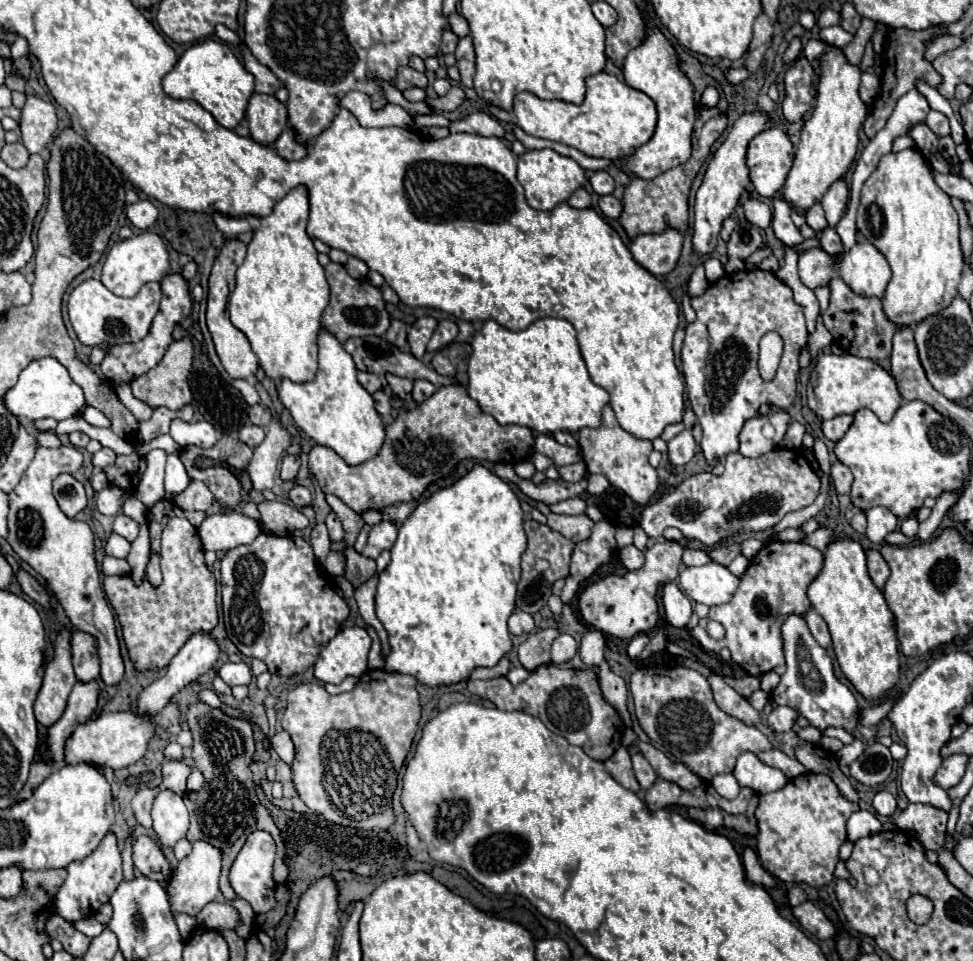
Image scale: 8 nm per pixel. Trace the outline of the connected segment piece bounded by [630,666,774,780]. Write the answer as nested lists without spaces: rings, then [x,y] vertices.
[[[682,666],[640,668],[630,678],[630,692],[636,718],[648,738],[704,780],[732,772],[734,762],[742,752],[758,754],[774,748],[756,726],[744,726],[716,706],[708,680],[696,670]]]

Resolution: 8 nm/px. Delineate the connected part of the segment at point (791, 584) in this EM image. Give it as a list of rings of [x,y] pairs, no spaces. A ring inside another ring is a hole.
[[[768,542],[750,562],[748,570],[740,578],[740,586],[728,604],[712,606],[708,616],[690,632],[704,650],[720,652],[728,648],[732,660],[740,664],[748,674],[762,676],[784,664],[782,652],[782,624],[792,612],[808,612],[810,600],[806,596],[808,584],[818,576],[824,564],[824,552],[806,542]],[[708,620],[716,620],[724,626],[724,640],[714,640],[704,630]]]

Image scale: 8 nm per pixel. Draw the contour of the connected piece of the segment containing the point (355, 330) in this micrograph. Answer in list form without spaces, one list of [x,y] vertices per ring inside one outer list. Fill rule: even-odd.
[[[330,262],[326,266],[326,278],[330,284],[330,304],[322,314],[322,326],[338,338],[338,342],[346,342],[352,336],[382,336],[390,326],[390,316],[384,306],[384,298],[380,288],[372,286],[368,280],[352,278],[342,264]]]

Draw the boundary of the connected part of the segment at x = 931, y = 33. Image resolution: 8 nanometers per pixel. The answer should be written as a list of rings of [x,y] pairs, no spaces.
[[[930,26],[930,28],[926,28],[926,30],[908,30],[908,28],[896,28],[896,30],[892,30],[890,34],[888,34],[888,50],[886,50],[886,54],[888,54],[888,62],[892,62],[894,64],[894,72],[886,72],[884,76],[882,76],[882,90],[880,90],[880,96],[876,98],[876,102],[872,104],[872,108],[870,108],[870,114],[868,114],[868,118],[866,118],[866,122],[864,122],[864,134],[868,136],[868,138],[874,138],[876,136],[876,132],[880,130],[880,128],[884,128],[884,124],[886,124],[886,120],[888,120],[888,116],[892,114],[892,110],[894,110],[894,102],[900,98],[900,96],[904,96],[908,90],[912,90],[914,86],[916,86],[916,82],[918,80],[924,80],[928,86],[932,86],[932,88],[938,88],[940,84],[942,84],[942,76],[932,68],[932,62],[928,62],[926,58],[924,58],[924,52],[926,52],[926,48],[932,44],[932,40],[936,38],[936,36],[940,36],[940,34],[946,34],[946,26]]]

